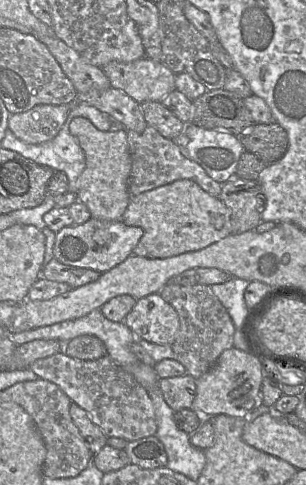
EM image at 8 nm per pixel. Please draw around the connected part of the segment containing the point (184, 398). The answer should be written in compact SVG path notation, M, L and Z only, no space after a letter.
M186 374L160 380L164 400L175 411L191 409L197 393L197 379Z

